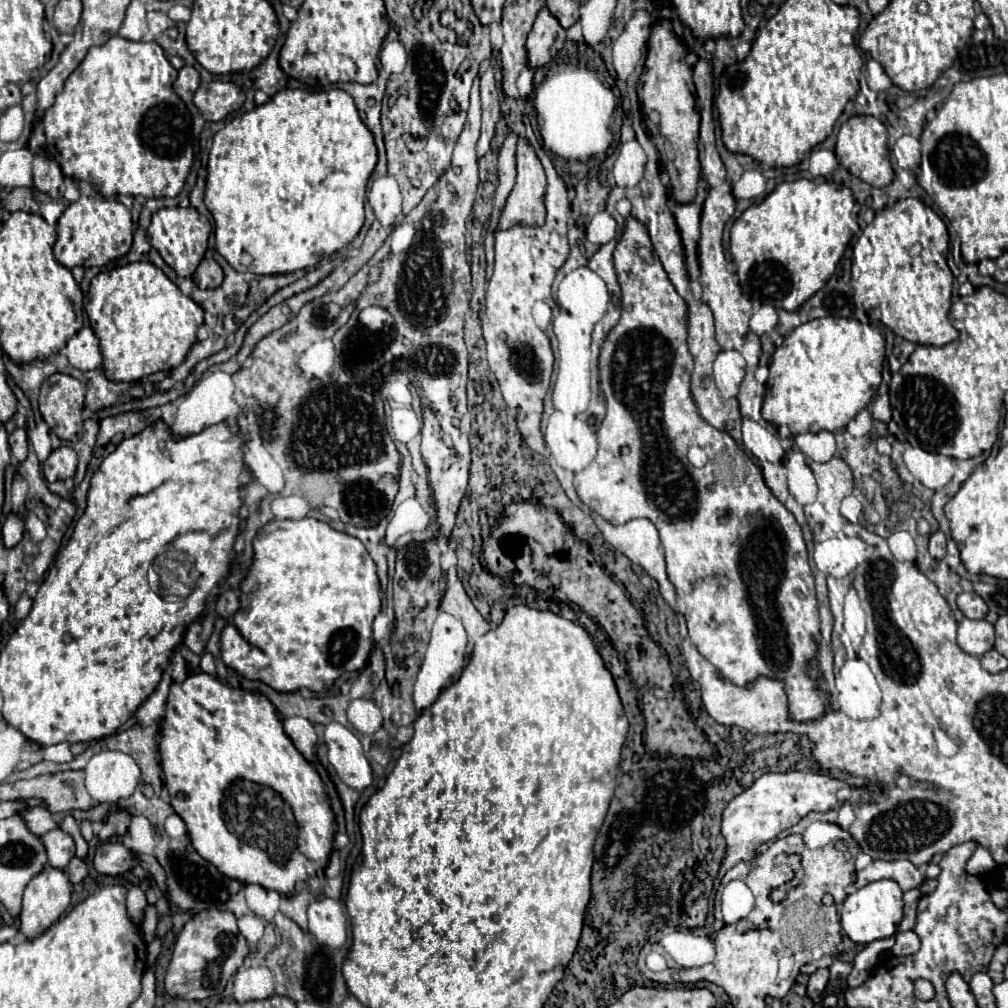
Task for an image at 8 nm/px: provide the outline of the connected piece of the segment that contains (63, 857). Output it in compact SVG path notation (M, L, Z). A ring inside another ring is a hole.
M52 829L52 831L44 833L40 839L42 839L44 847L46 847L48 863L50 863L52 867L64 869L64 867L70 863L70 859L74 857L76 845L74 845L72 835L68 835L66 831L62 831L62 829Z

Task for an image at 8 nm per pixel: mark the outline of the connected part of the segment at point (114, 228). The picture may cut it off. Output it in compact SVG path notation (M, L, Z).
M82 195L76 203L70 203L68 209L58 219L58 239L54 245L54 257L60 265L68 269L76 265L104 267L130 251L132 233L134 227L130 219L130 209L124 207L118 199Z

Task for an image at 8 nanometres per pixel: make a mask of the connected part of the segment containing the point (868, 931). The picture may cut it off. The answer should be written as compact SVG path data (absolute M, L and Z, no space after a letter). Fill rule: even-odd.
M890 879L874 881L858 889L856 893L850 893L840 905L840 923L842 923L844 935L850 937L854 943L862 943L862 945L874 939L884 939L894 935L896 925L902 921L902 907L904 907L902 895L904 891L898 889L898 883Z

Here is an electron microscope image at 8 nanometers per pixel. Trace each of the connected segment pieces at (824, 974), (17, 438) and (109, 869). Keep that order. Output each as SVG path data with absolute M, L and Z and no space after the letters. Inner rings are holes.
M826 967L816 969L816 971L810 975L810 981L808 981L808 995L810 995L812 999L818 999L818 997L824 993L824 989L826 989L828 979L830 979L830 971L828 971Z
M16 429L14 433L8 435L10 441L10 451L12 455L22 463L28 455L28 439L26 439L26 431L24 429Z
M102 843L94 853L94 867L102 875L122 875L132 865L132 853L122 843Z

